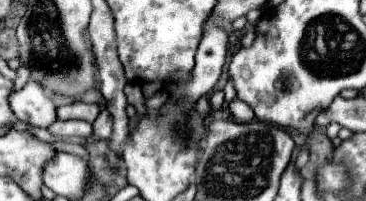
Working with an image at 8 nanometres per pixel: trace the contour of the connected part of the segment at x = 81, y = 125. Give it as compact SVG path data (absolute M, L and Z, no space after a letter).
M56 120L48 130L54 136L92 136L92 124L84 120Z

